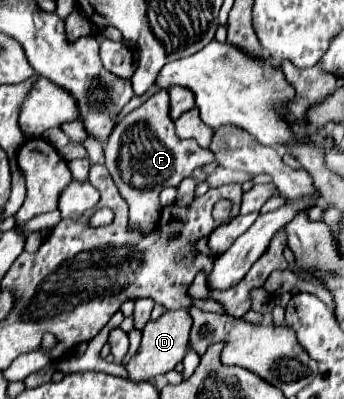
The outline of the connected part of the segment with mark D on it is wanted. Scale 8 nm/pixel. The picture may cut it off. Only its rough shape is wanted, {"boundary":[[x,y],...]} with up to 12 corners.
{"boundary":[[167,311],[143,327],[125,365],[131,381],[169,373],[185,355],[191,317]]}

